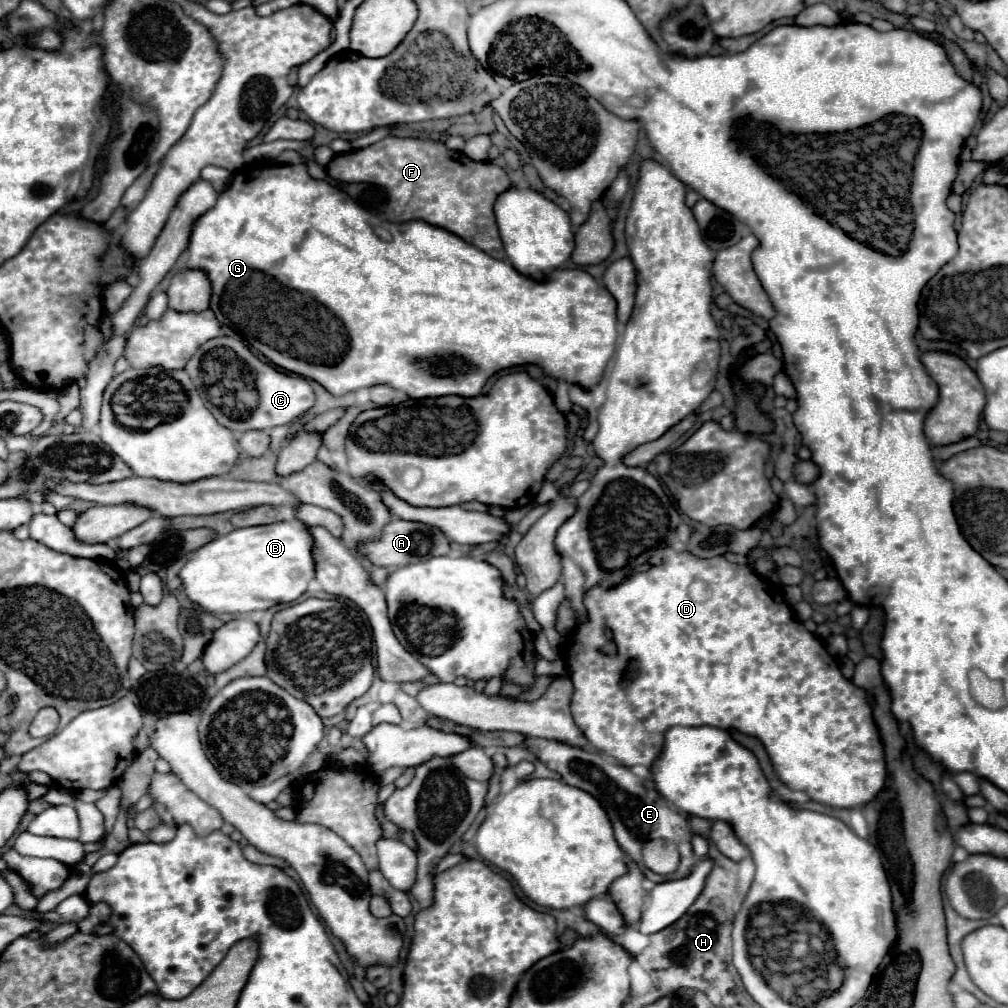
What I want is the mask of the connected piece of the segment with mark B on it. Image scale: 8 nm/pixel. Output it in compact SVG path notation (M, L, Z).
M299 520L233 530L186 555L186 564L179 572L181 590L193 604L199 604L205 612L211 614L245 614L253 610L267 610L277 604L289 604L305 592L307 582L315 574L311 544L311 534Z

